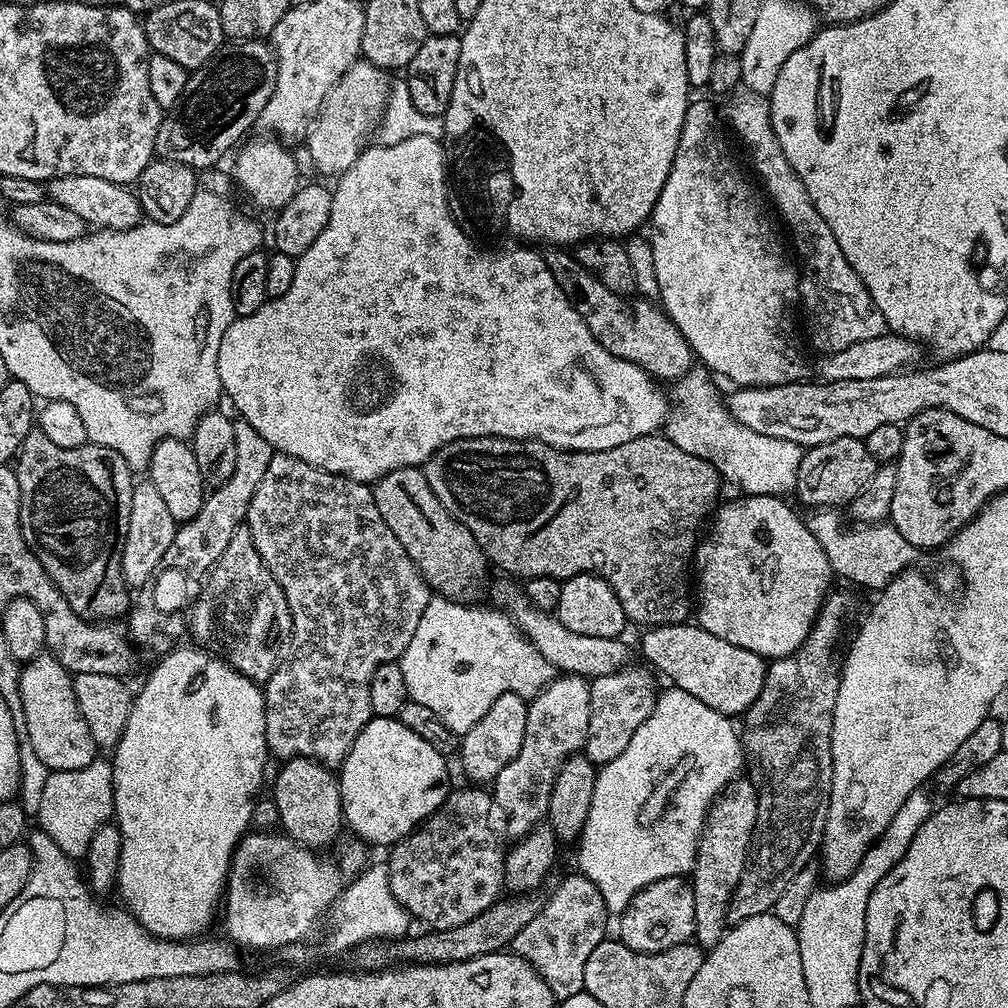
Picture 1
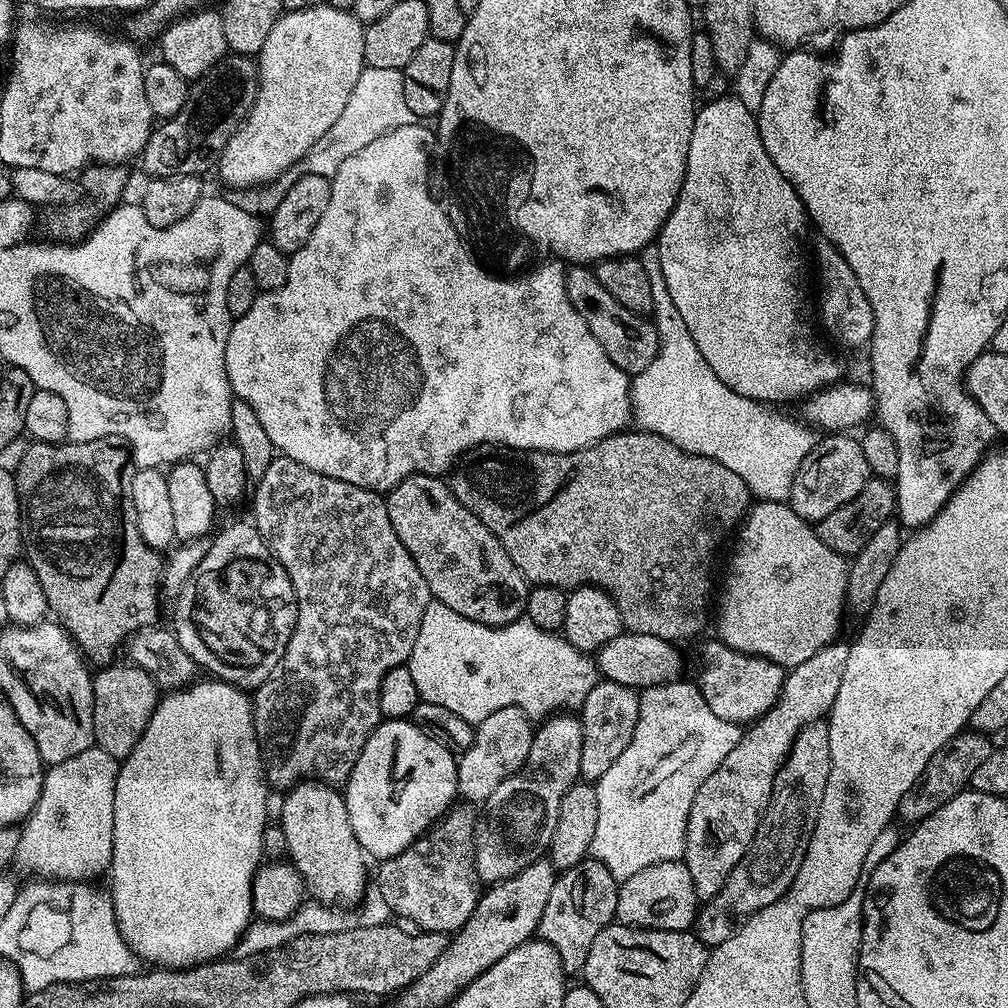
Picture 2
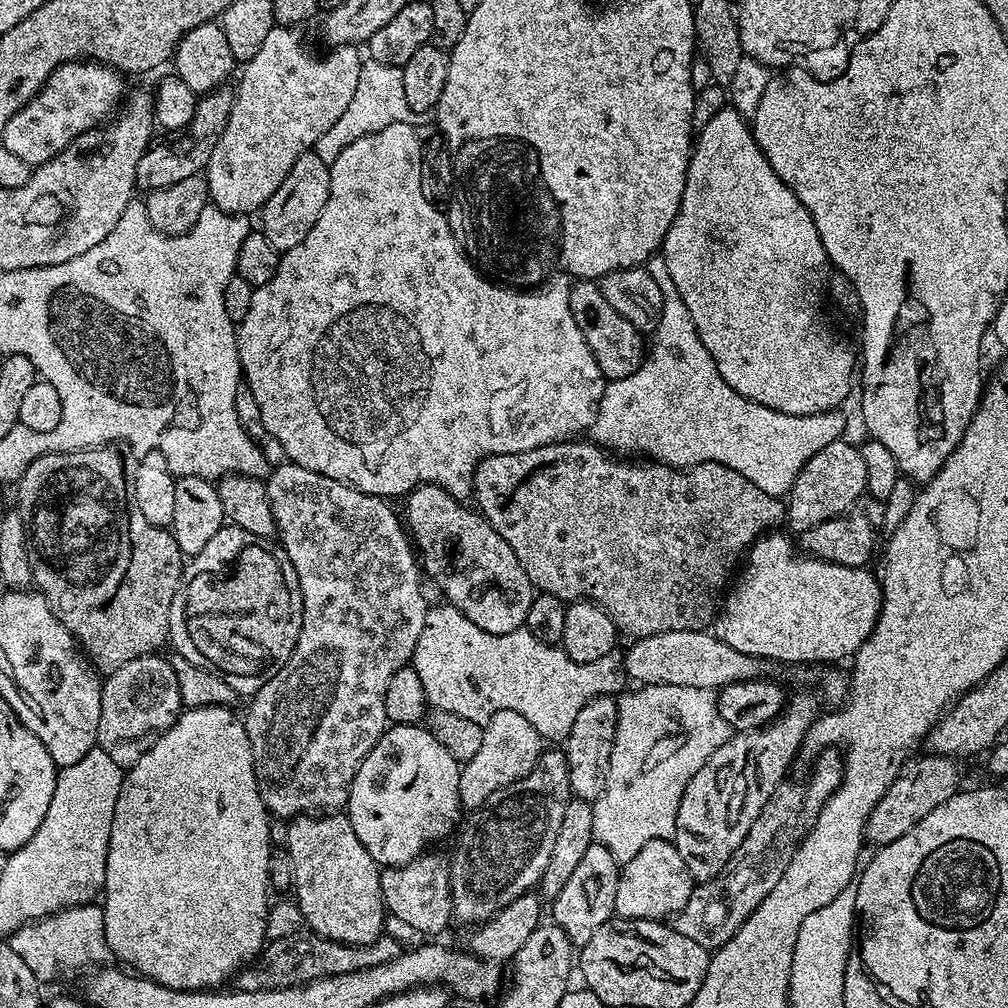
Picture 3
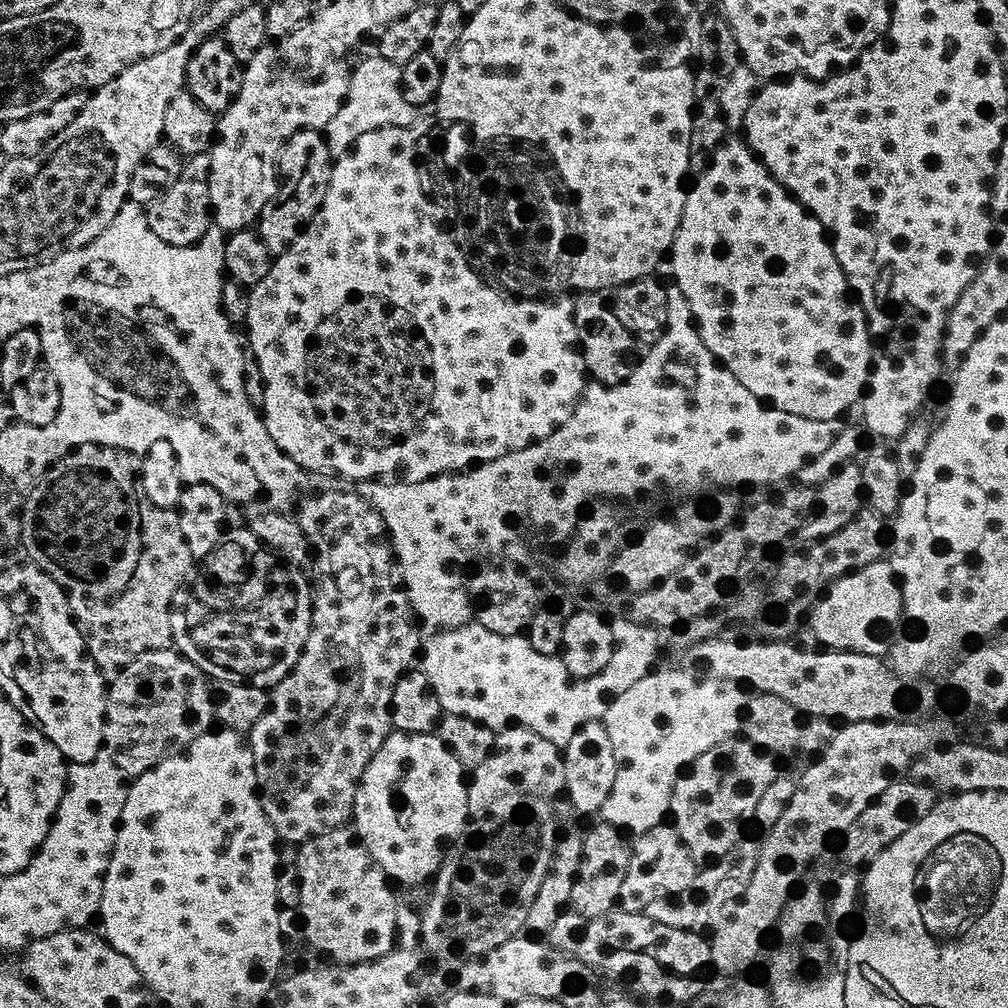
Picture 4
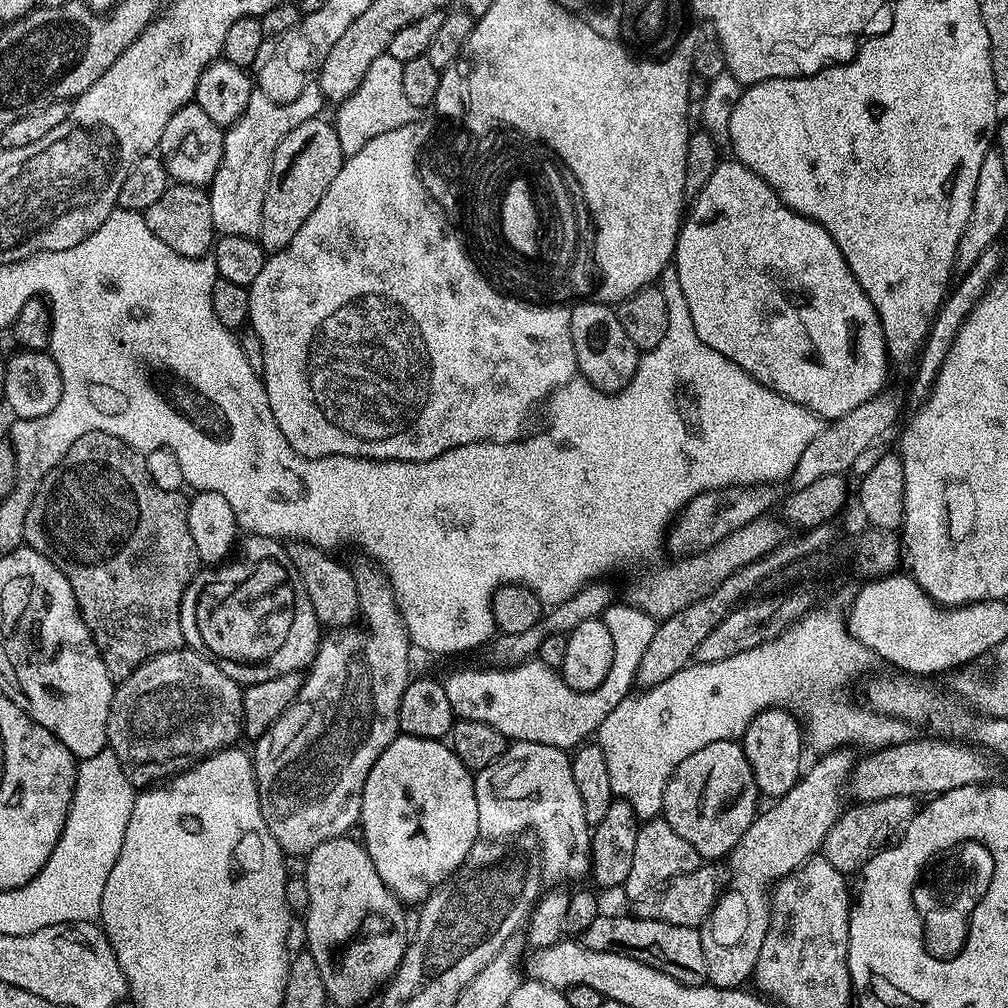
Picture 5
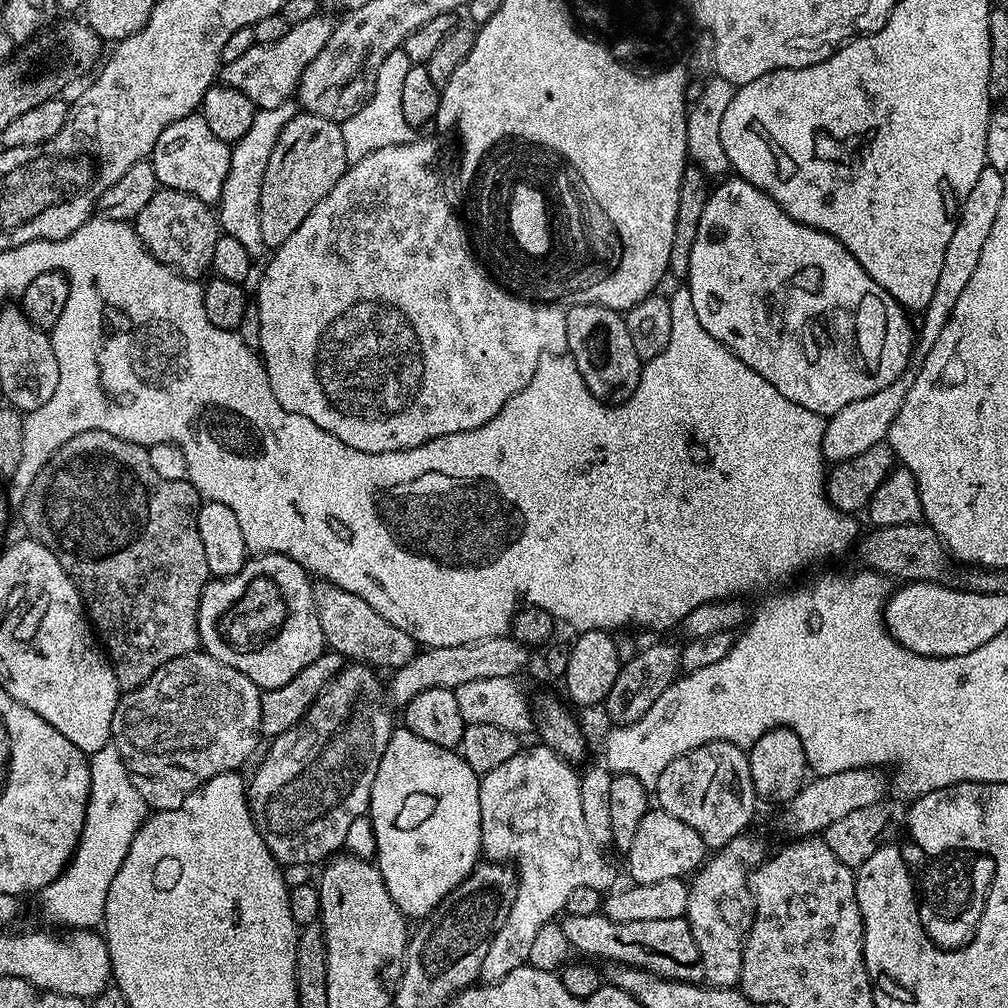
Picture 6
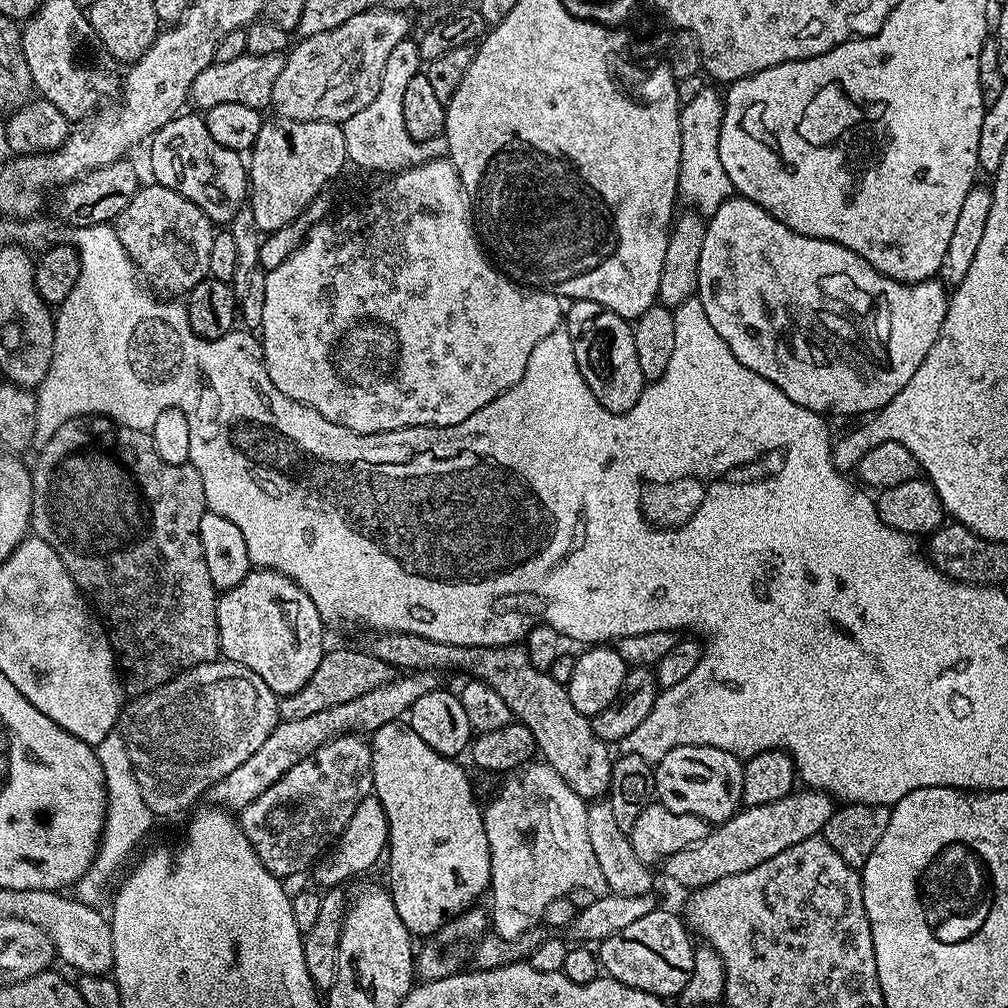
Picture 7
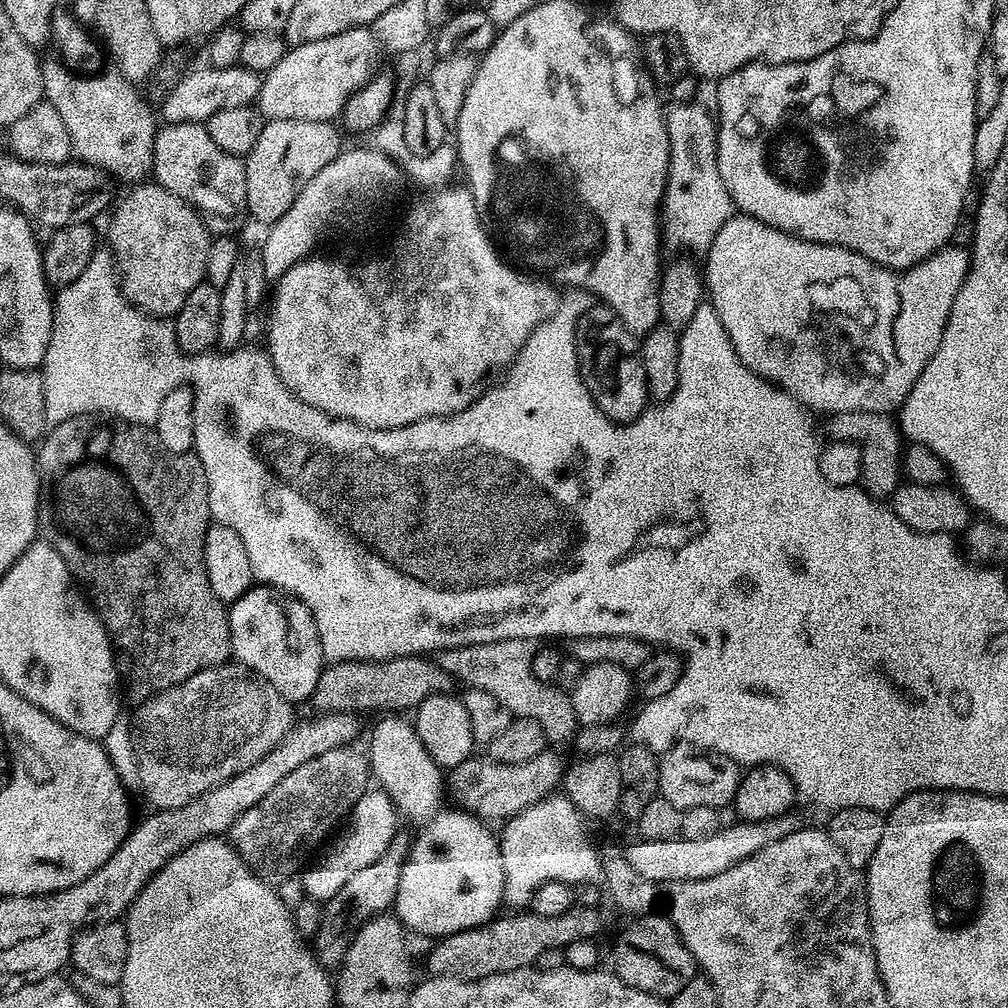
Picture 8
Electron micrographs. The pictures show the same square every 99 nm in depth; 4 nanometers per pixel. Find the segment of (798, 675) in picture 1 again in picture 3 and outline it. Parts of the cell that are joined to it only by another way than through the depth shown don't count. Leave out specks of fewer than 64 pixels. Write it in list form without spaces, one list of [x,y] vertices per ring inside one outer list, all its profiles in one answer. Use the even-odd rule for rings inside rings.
[[[785,782],[776,787],[766,806],[762,806],[762,814],[754,818],[750,834],[746,834],[746,838],[742,838],[742,846],[734,850],[730,862],[726,862],[724,869],[714,878],[697,883],[690,894],[690,902],[671,917],[671,927],[676,928],[678,934],[686,934],[686,938],[709,950],[721,948],[734,938],[748,915],[756,911],[762,898],[778,886],[782,874],[786,874],[786,866],[790,866],[790,858],[798,847],[800,815],[806,812],[804,790],[803,783]]]

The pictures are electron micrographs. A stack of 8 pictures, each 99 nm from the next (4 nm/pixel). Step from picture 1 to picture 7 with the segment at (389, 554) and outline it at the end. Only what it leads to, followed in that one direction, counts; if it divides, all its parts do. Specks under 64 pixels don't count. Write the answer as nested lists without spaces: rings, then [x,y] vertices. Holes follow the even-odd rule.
[[[360,734],[339,736],[302,758],[302,762],[290,766],[290,770],[286,770],[286,774],[282,774],[282,778],[270,786],[270,790],[258,794],[250,806],[243,808],[238,814],[238,823],[254,846],[254,854],[258,854],[262,866],[266,866],[270,874],[282,878],[286,874],[308,872],[321,859],[320,851],[327,844],[335,845],[346,830],[346,822],[350,822],[354,806],[358,806],[358,802],[362,802],[362,798],[369,796],[372,791],[371,743]]]

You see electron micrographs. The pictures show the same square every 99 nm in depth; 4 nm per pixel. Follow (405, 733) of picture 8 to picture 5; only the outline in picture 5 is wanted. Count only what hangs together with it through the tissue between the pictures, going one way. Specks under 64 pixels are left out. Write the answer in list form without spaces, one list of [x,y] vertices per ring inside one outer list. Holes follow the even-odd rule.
[[[397,735],[390,746],[382,750],[378,762],[374,762],[374,770],[370,770],[370,778],[366,778],[358,828],[364,831],[362,843],[368,849],[370,862],[374,862],[374,870],[378,870],[378,878],[386,882],[388,889],[400,901],[419,905],[459,870],[480,836],[473,773],[444,740]]]

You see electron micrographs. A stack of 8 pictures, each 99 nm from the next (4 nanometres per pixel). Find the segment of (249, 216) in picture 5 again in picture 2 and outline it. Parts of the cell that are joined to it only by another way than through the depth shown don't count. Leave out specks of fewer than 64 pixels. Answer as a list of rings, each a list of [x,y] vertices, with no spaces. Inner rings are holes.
[[[321,2],[310,10],[285,12],[278,18],[278,22],[274,22],[274,30],[270,30],[269,36],[266,37],[266,46],[262,46],[262,50],[258,54],[260,85],[258,86],[258,94],[254,98],[254,106],[250,106],[246,118],[240,123],[238,130],[230,138],[230,142],[226,142],[218,161],[220,176],[228,183],[229,189],[252,188],[256,184],[271,184],[287,168],[294,166],[299,160],[303,160],[304,155],[310,150],[310,146],[314,146],[314,142],[318,142],[318,138],[322,138],[322,134],[326,134],[326,130],[330,130],[330,126],[334,126],[334,121],[342,115],[346,101],[350,99],[350,90],[354,90],[355,84],[358,83],[358,74],[362,74],[362,70],[366,66],[364,62],[364,30],[365,25],[349,9],[335,8],[326,2]]]

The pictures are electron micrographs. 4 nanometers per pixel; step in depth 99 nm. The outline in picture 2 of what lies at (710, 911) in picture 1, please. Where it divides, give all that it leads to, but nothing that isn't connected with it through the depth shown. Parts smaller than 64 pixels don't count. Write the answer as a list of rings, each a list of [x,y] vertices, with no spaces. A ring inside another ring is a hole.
[[[837,638],[831,644],[822,646],[818,654],[806,658],[806,662],[787,669],[784,689],[781,690],[774,707],[741,735],[734,750],[730,750],[730,754],[722,758],[722,766],[718,766],[718,770],[714,770],[714,774],[710,774],[710,778],[702,782],[698,794],[694,794],[694,806],[690,806],[690,818],[686,822],[683,862],[690,870],[690,878],[694,878],[694,890],[701,901],[710,901],[720,893],[726,878],[730,878],[734,866],[738,866],[738,862],[752,845],[752,839],[760,825],[760,817],[764,815],[764,808],[772,793],[776,771],[788,757],[800,731],[815,720],[824,720],[831,712],[834,698],[838,698],[838,686],[842,683],[842,674],[846,670],[849,655],[849,641]]]

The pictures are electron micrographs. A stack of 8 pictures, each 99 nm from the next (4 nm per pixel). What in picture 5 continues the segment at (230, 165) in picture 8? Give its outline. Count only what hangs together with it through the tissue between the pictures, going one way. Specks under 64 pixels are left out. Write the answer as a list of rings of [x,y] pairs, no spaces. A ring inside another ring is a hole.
[[[194,102],[182,106],[170,122],[166,122],[166,130],[162,130],[162,138],[158,155],[164,161],[169,177],[178,184],[211,185],[214,174],[222,162],[222,146],[225,129],[215,124]]]

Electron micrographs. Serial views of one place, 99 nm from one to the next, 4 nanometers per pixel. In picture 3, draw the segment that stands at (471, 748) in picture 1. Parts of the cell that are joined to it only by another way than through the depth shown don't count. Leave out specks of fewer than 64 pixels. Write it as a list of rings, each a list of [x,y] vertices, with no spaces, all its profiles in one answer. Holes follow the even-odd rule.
[[[498,710],[484,724],[482,746],[478,754],[470,758],[460,769],[460,802],[465,809],[475,810],[486,802],[494,790],[505,788],[515,780],[522,779],[540,761],[542,751],[542,738],[522,714],[514,710]]]

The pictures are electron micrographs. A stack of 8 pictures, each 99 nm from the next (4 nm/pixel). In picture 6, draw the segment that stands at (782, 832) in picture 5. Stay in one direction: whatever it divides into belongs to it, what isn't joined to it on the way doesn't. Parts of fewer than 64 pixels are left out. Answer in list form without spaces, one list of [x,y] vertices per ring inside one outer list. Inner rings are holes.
[[[748,835],[736,836],[726,846],[715,849],[688,884],[686,919],[694,934],[694,942],[698,942],[703,983],[714,988],[736,988],[740,983],[744,938],[752,925],[754,911],[748,878],[750,869],[766,859],[763,842]]]

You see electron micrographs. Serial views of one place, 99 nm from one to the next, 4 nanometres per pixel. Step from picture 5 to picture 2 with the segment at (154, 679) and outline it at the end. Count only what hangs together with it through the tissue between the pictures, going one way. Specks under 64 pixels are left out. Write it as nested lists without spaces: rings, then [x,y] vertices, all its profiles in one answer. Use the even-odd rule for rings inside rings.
[[[104,666],[92,677],[92,689],[94,690],[94,734],[96,735],[95,747],[106,750],[117,762],[124,761],[134,750],[134,746],[142,738],[150,718],[154,714],[158,703],[158,689],[155,680],[146,674],[146,670],[135,666],[123,666],[124,668],[112,668]]]

